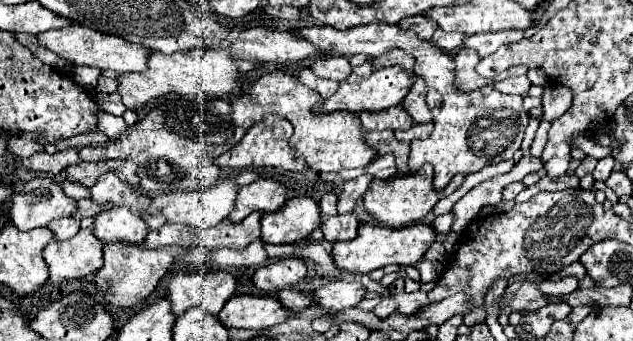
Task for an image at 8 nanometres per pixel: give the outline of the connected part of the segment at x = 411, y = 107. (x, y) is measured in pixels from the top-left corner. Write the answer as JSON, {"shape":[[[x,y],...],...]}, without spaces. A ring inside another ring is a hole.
{"shape":[[[414,75],[413,85],[401,105],[415,119],[415,123],[431,121],[431,111],[429,111],[429,107],[425,103],[426,94],[427,87],[424,80],[420,76]]]}

